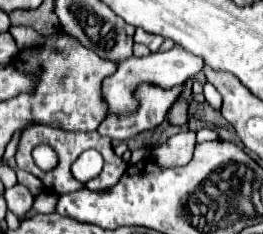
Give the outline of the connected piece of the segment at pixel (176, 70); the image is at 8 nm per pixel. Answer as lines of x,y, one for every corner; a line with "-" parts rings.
174,46
168,52
148,54
144,58
132,56
128,60
120,62
118,70
112,76
104,78
104,82
102,82
102,100
106,102
106,114
118,114
118,116
120,114
134,114
140,106
140,102
136,98
138,84
152,84
152,86
158,86
162,90
170,90
174,86
180,86
184,80
192,78
202,68
204,68
204,62
180,46

